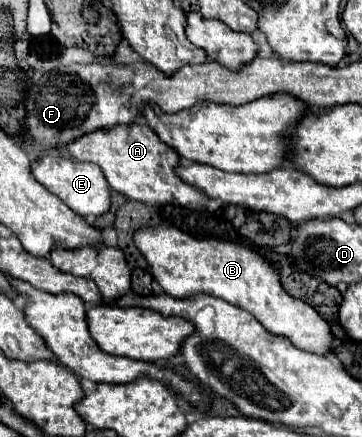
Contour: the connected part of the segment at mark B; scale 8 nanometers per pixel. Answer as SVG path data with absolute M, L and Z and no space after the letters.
M145 226L133 236L159 286L173 298L189 298L205 292L227 300L253 314L271 334L289 338L297 348L313 354L329 354L335 344L329 324L307 302L293 298L279 282L279 272L259 252L219 238L193 238L173 226Z

